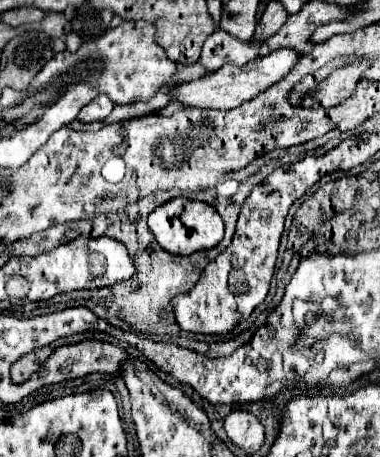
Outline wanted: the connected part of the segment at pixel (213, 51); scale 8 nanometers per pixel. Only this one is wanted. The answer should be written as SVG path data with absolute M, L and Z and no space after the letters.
M223 29L215 31L203 45L201 49L201 57L199 63L211 73L221 69L225 63L233 63L233 65L245 65L249 61L253 61L259 55L263 43L243 43L237 41L233 37L229 37L229 33L225 33Z

